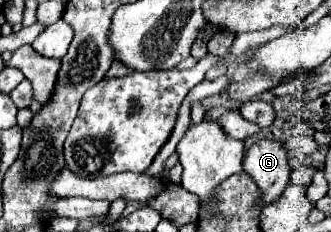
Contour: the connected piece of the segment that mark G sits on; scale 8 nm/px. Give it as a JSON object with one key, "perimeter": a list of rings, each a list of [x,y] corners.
{"perimeter":[[[273,139],[253,143],[245,153],[245,173],[259,185],[265,205],[277,201],[289,185],[289,149],[285,149],[281,141]]]}

